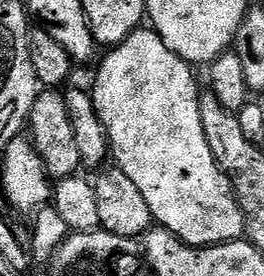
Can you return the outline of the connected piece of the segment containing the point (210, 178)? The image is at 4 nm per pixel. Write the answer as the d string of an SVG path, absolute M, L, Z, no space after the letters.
M137 29L133 31L130 37L126 37L121 43L117 43L105 55L108 56L104 60L102 60L103 58L99 60L99 63L101 63L100 68L96 71L96 84L90 87L94 109L98 113L98 117L108 134L108 146L115 166L120 167L122 173L126 173L126 177L130 177L130 181L134 181L134 185L138 185L142 197L146 197L146 205L150 205L150 213L153 220L163 230L176 236L176 238L183 241L189 247L216 247L220 243L234 243L243 240L245 238L244 214L240 211L240 202L237 201L236 194L232 192L232 182L228 180L221 167L216 164L214 153L210 153L210 145L204 132L204 122L200 112L202 88L196 84L196 79L192 76L193 68L185 59L175 55L166 45L166 41L162 41L159 33L151 29Z

